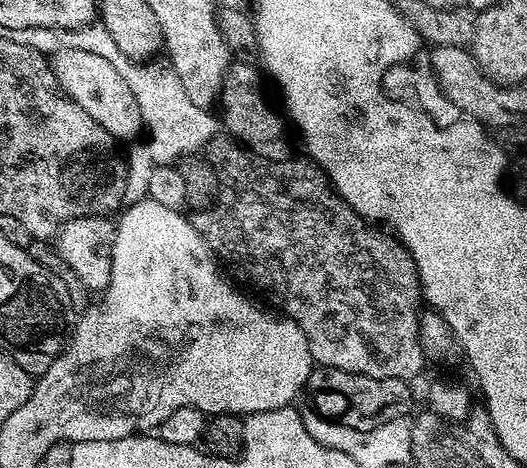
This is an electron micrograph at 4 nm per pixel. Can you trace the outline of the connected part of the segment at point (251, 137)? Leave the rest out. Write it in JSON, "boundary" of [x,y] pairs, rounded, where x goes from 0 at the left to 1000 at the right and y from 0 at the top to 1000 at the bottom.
{"boundary":[[[444,132],[431,147],[417,203],[421,265],[431,274],[423,276],[442,297],[450,299],[461,316],[474,318],[488,333],[499,333],[510,342],[526,342],[545,331],[543,274],[546,276],[546,265],[533,246],[528,250],[512,233],[509,201],[493,201],[493,190],[501,186],[501,173],[497,173],[499,156],[488,143],[484,145],[474,137]]]}

